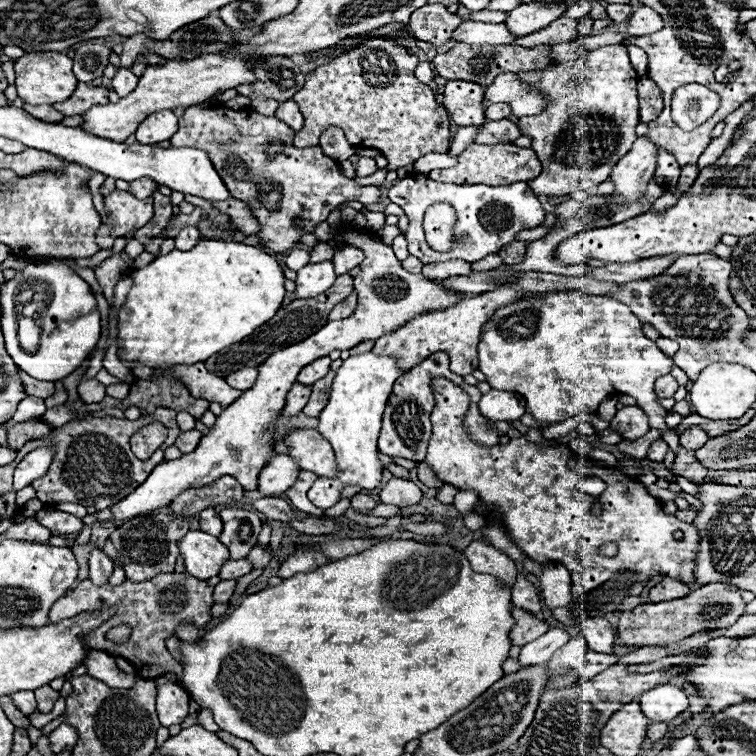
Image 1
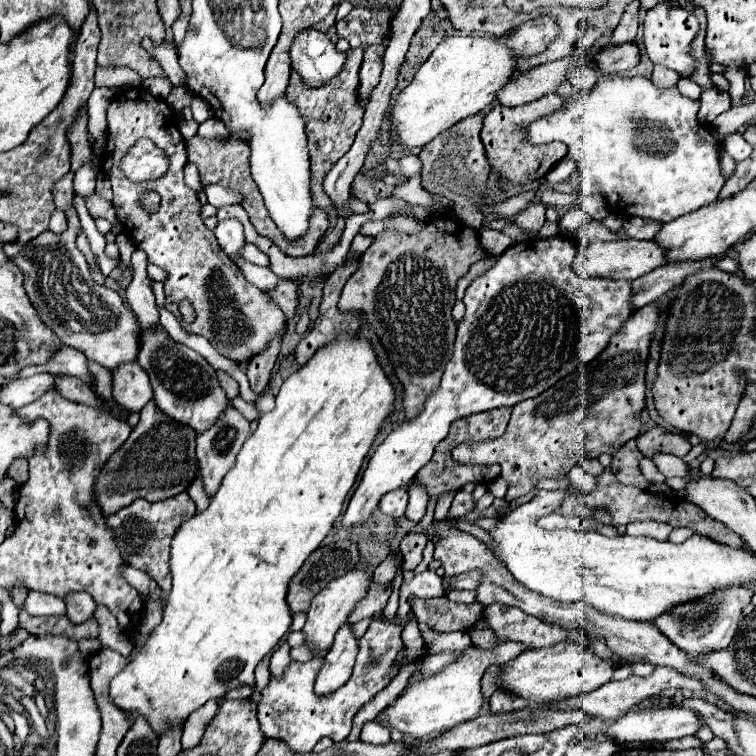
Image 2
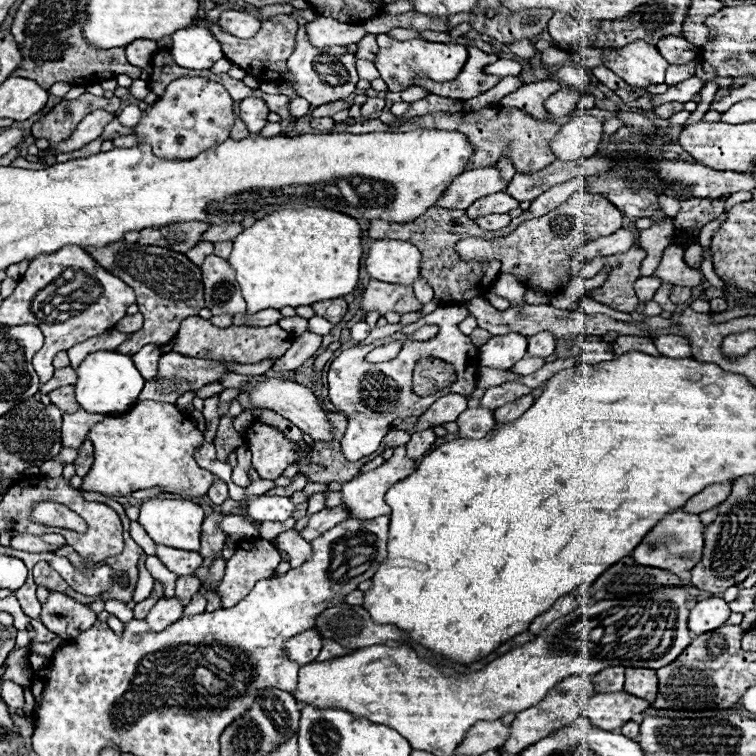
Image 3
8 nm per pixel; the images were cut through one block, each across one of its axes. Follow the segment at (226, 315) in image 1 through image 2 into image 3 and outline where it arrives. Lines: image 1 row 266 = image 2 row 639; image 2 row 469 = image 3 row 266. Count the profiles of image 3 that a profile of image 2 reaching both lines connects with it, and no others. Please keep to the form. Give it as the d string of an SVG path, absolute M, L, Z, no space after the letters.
M302 208L302 210L278 210L262 220L256 220L252 228L246 228L236 240L228 258L236 270L236 280L242 288L248 304L246 312L258 312L260 308L284 308L284 306L310 306L314 302L342 298L350 294L358 284L360 258L364 254L362 228L356 218L328 210L328 208Z

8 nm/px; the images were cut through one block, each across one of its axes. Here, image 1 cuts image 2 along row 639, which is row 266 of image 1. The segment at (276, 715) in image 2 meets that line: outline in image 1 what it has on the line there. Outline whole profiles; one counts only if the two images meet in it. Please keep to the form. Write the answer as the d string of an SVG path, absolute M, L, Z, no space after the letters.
M346 226L346 230L338 234L338 238L344 238L348 246L356 246L366 254L360 266L362 272L354 276L354 288L358 292L356 312L346 320L328 322L306 340L282 348L274 352L268 360L264 360L258 366L258 378L254 386L244 390L238 400L234 400L222 410L222 414L216 416L216 424L206 436L202 436L198 448L174 462L166 460L158 464L150 472L146 482L142 482L130 496L126 496L126 500L120 500L112 506L114 520L128 520L138 514L148 514L156 508L166 506L172 496L178 496L178 492L186 488L202 488L226 474L234 476L246 490L258 490L258 476L262 468L274 456L278 456L278 452L274 450L276 420L286 406L284 396L296 382L298 372L306 364L310 364L310 360L316 360L318 356L328 356L332 350L350 350L364 340L376 340L378 336L382 336L382 332L392 332L394 328L400 328L406 320L410 320L410 316L416 316L418 312L426 312L432 308L448 308L450 304L456 304L456 300L462 300L460 294L454 294L448 288L430 282L422 274L406 272L400 266L400 260L396 260L392 248L382 244L374 234L358 230L356 226Z

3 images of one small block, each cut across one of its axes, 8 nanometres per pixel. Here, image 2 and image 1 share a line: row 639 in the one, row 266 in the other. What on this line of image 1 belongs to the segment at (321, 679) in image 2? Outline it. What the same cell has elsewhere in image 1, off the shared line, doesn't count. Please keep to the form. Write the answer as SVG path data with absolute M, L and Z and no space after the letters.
M340 246L332 258L336 274L348 274L352 268L356 268L364 260L364 252L354 246Z

